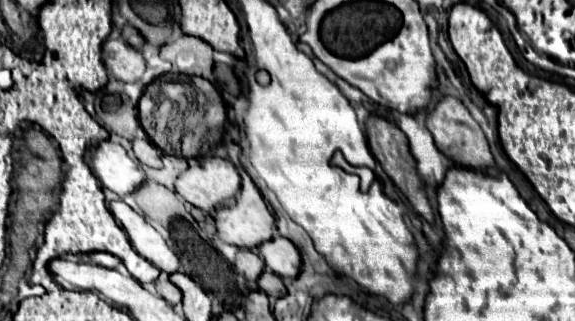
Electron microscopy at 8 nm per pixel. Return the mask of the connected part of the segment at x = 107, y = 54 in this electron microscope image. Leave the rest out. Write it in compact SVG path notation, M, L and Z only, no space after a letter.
M109 37L103 43L103 63L107 71L115 75L115 79L125 83L137 81L145 71L143 55L125 41L117 41L115 37Z

